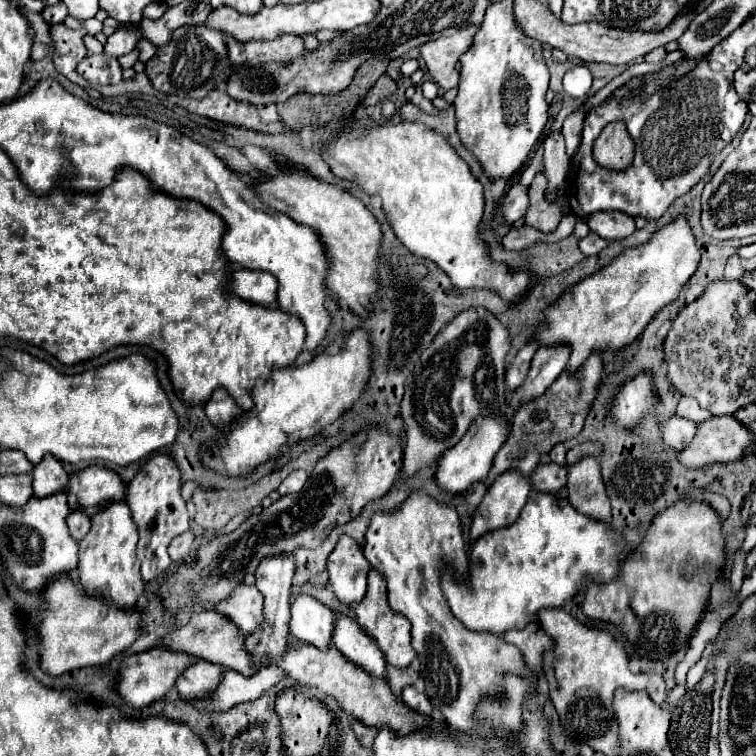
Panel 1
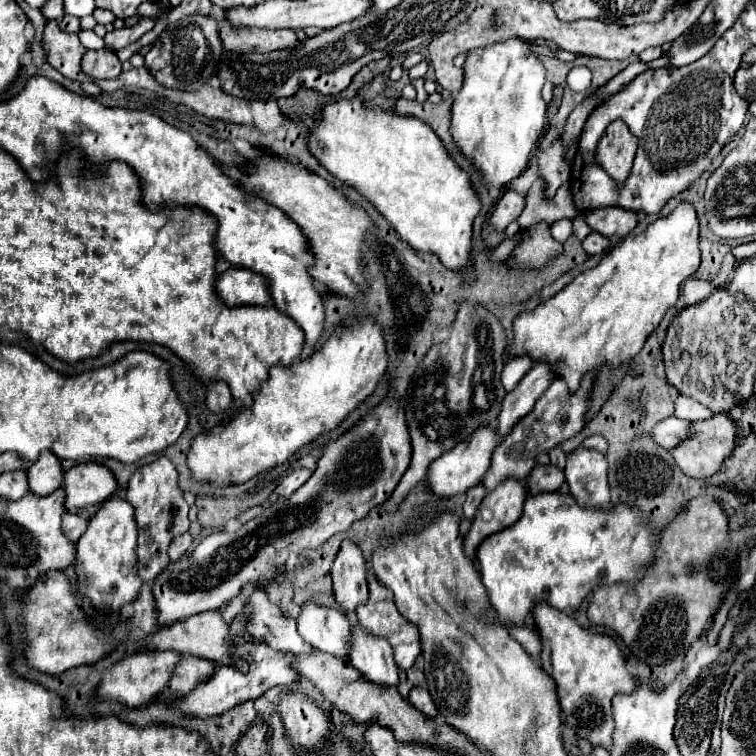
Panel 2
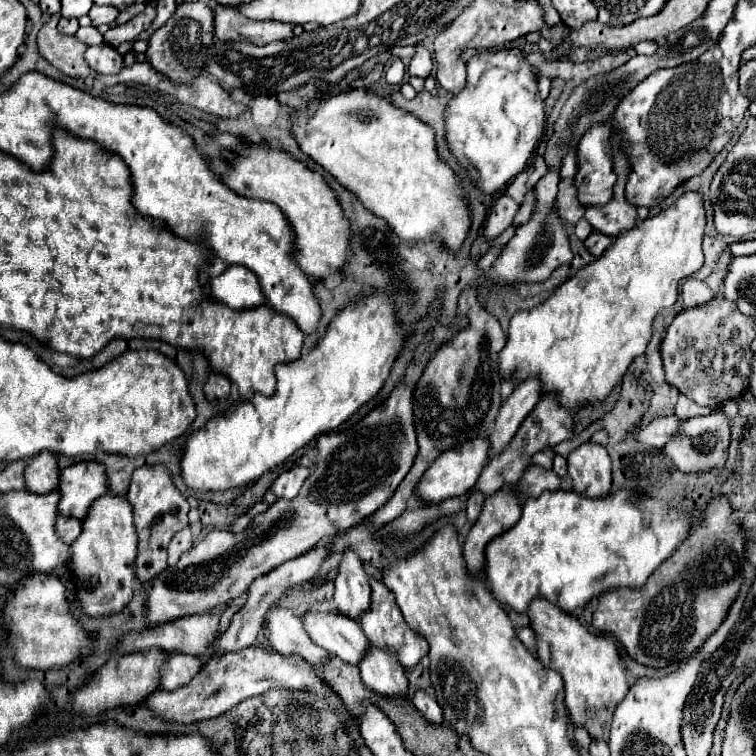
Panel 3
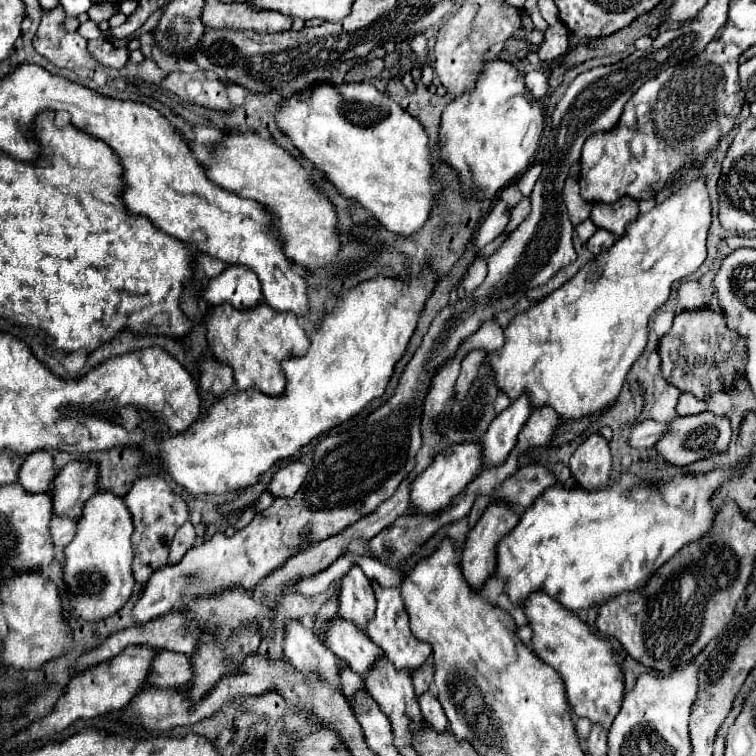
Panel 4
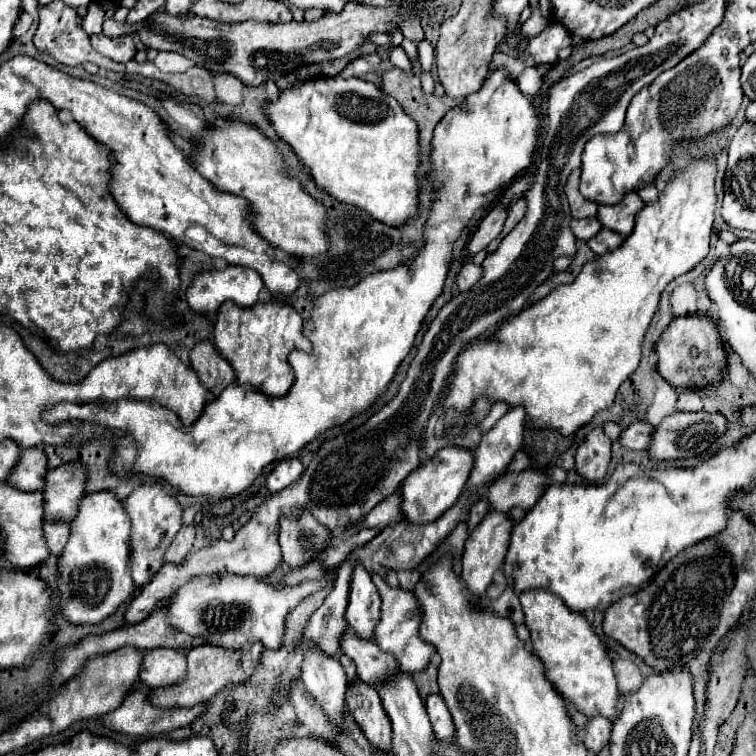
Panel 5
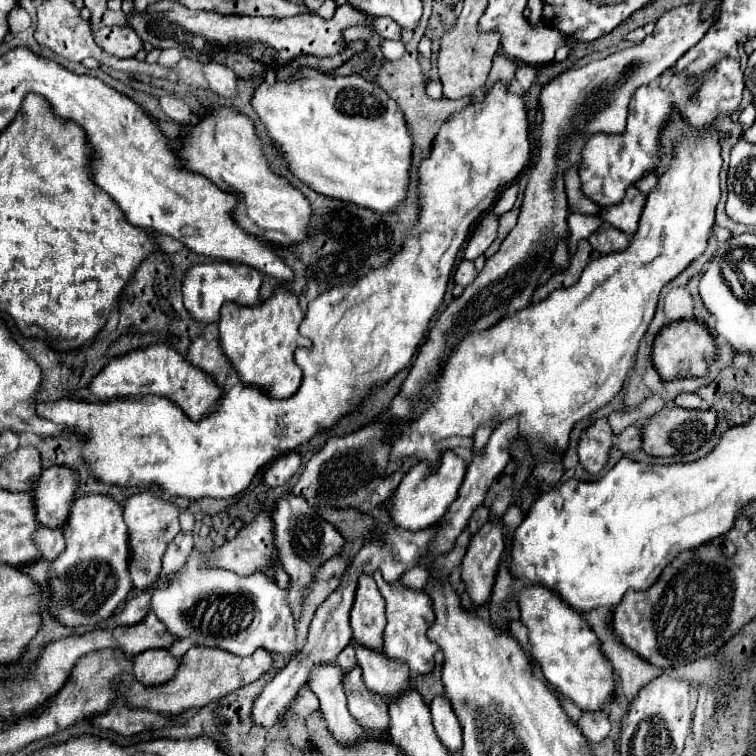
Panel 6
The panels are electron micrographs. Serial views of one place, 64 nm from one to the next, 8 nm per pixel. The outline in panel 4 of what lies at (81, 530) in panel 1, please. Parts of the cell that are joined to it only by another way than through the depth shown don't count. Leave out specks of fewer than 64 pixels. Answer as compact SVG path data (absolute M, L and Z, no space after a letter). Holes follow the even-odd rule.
M54 516L50 522L50 534L54 538L54 546L64 548L70 544L70 540L76 536L78 530L78 522L70 520L70 518L58 518Z

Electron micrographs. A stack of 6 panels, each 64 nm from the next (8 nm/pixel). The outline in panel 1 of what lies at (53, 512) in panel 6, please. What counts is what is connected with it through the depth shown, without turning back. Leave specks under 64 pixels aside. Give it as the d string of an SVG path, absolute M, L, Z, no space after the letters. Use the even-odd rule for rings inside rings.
M90 466L80 470L68 482L68 502L72 510L82 510L90 516L98 514L100 508L106 508L112 502L124 502L126 486L122 478L102 466Z

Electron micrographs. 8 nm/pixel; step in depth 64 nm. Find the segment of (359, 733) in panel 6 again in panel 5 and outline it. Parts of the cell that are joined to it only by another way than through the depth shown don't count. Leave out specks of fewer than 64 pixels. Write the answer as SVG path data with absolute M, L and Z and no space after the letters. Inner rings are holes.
M304 638L294 642L292 652L304 650L302 658L302 682L306 690L322 702L322 708L330 716L332 726L336 728L342 720L342 708L344 708L344 694L346 694L346 674L344 668L338 662L338 656L324 654L314 644L306 648Z

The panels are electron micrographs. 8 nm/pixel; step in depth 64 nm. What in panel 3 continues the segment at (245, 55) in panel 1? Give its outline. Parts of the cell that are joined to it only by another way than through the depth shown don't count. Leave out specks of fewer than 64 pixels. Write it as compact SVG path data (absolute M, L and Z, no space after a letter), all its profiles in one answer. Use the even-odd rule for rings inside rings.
M216 6L214 18L214 32L222 42L252 42L256 46L266 46L270 42L290 40L294 36L292 26L282 22L250 22L248 18L242 18L236 8Z

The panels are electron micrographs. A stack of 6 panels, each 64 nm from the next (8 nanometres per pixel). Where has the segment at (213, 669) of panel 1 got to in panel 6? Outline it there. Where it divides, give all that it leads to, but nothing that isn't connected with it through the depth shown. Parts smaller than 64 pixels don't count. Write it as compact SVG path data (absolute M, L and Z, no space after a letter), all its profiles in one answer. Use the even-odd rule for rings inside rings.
M146 650L134 658L134 676L144 686L164 684L176 676L180 668L180 658L172 656L168 650Z

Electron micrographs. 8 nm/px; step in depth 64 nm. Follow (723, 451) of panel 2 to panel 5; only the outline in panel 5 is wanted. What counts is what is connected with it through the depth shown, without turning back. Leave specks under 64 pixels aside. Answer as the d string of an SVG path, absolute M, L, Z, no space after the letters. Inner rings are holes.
M674 412L668 418L664 418L656 432L654 438L648 446L650 456L658 460L686 460L692 456L698 456L710 448L720 436L724 436L728 430L728 422L722 414L710 414L710 412Z

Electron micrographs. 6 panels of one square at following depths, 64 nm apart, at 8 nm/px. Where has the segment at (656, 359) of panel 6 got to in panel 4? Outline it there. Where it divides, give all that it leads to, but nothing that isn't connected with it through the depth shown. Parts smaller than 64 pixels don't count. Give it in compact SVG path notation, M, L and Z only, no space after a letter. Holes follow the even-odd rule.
M714 304L676 314L670 332L660 340L658 354L664 378L680 392L690 392L702 402L716 392L732 390L738 378L746 374L746 338L728 328L724 310Z

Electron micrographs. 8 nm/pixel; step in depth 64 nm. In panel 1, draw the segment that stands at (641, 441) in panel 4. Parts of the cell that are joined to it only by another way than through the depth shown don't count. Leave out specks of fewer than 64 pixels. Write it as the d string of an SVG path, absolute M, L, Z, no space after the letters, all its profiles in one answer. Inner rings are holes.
M672 416L666 424L664 424L664 442L670 444L674 450L684 450L698 434L698 424L686 418L678 418Z

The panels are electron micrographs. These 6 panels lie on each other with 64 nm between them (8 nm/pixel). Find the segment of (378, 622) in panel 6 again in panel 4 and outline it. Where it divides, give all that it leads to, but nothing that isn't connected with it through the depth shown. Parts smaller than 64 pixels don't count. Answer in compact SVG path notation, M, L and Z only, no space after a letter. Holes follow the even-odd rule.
M354 564L348 570L348 574L340 580L338 614L364 630L366 622L374 616L374 606L376 606L376 600L374 600L372 584L362 572L362 568Z

